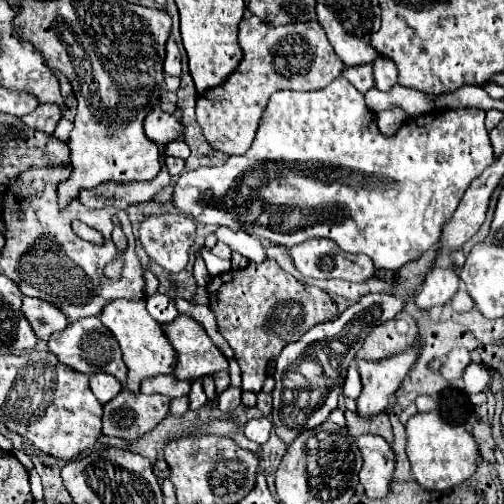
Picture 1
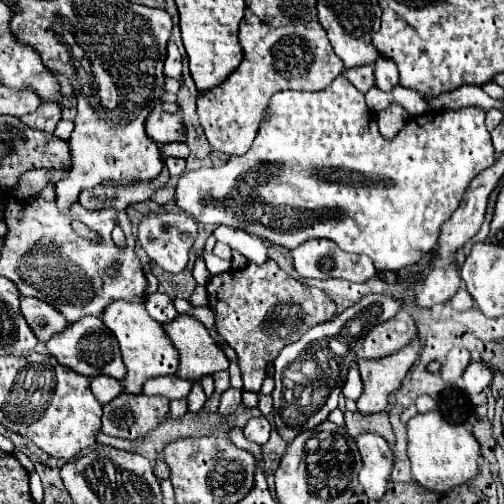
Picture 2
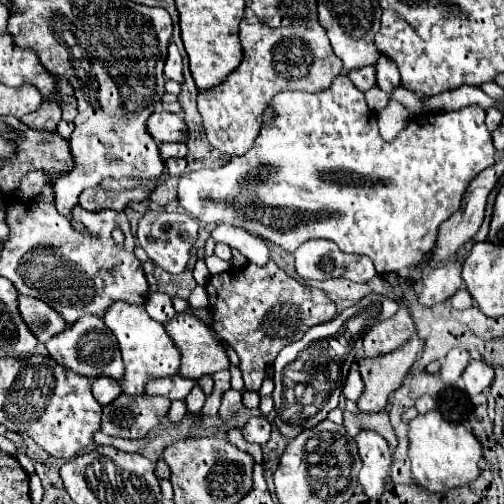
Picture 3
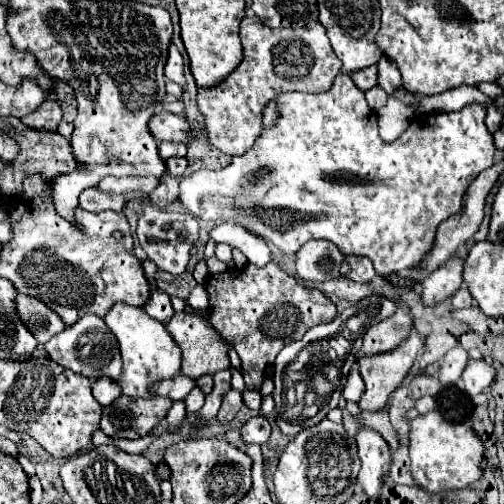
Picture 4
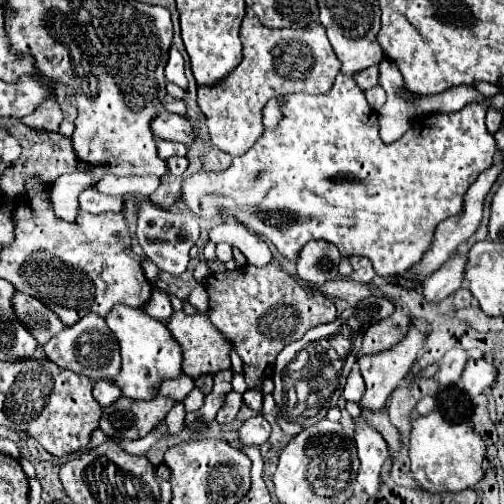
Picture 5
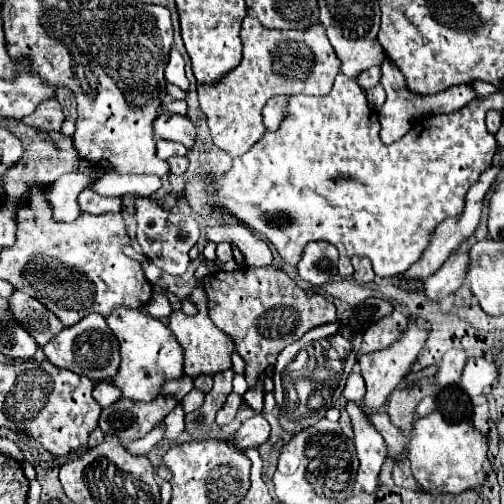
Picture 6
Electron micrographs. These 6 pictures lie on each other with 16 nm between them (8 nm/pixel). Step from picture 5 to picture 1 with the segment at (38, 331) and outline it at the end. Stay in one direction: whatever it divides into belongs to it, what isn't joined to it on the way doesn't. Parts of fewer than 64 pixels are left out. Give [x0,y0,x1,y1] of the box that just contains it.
[22,298,68,340]

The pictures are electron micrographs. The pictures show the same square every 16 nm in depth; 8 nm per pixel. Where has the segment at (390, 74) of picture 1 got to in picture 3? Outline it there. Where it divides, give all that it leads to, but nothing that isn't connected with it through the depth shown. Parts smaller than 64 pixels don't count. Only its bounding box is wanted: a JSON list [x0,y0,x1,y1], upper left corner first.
[376,56,400,92]

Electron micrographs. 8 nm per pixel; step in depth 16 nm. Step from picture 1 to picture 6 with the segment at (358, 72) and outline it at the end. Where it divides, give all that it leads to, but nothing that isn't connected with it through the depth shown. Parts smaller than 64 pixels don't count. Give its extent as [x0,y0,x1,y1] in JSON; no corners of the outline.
[358,66,380,90]

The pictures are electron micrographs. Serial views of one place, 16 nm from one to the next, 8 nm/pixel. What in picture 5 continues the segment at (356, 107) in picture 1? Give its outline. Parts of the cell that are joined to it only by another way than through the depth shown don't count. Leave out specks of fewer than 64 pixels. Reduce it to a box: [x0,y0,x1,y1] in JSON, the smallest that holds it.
[182,74,498,277]

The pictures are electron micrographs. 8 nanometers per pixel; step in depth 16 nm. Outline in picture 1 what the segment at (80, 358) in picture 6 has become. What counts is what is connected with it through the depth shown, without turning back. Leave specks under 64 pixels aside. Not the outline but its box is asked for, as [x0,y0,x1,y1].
[48,316,126,382]

